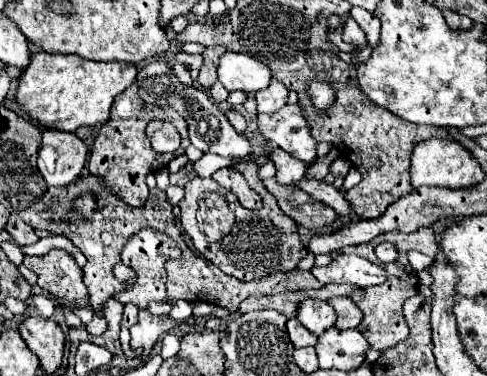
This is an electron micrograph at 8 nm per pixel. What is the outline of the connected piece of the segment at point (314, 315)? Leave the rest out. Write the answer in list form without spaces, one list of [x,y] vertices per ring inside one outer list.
[[[305,300],[301,302],[299,310],[297,310],[297,320],[307,328],[311,330],[315,336],[321,336],[321,332],[329,330],[335,326],[335,312],[333,308],[323,302],[323,300]]]

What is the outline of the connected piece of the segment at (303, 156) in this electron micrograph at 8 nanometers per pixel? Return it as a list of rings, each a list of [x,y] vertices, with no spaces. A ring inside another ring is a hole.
[[[285,104],[275,114],[257,116],[259,132],[265,140],[275,142],[279,148],[303,162],[315,162],[317,142],[309,132],[309,122],[305,122],[303,108],[299,104]]]

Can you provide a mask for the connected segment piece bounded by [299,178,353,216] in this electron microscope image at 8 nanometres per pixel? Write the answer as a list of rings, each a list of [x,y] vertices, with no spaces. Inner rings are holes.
[[[301,180],[299,182],[299,188],[303,192],[307,192],[309,196],[313,196],[315,200],[321,200],[323,204],[329,204],[339,216],[351,216],[353,214],[353,208],[351,204],[345,200],[343,192],[331,184],[327,184],[325,180],[323,182],[315,182],[315,180]]]

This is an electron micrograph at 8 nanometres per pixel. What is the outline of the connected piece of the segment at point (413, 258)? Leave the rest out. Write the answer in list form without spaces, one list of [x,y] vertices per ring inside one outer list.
[[[415,250],[407,252],[407,258],[409,258],[409,264],[411,264],[411,266],[413,266],[417,272],[433,264],[433,260],[431,260],[429,256],[425,256],[425,254],[421,254],[421,252],[415,252]]]

